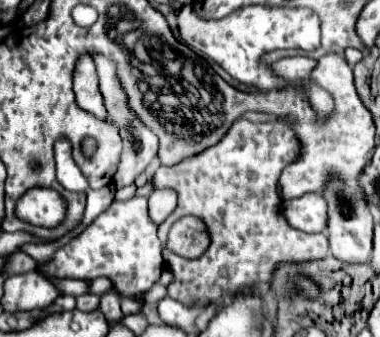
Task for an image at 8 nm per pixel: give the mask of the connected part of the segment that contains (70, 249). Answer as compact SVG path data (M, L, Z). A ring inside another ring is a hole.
M135 197L131 201L113 201L81 235L59 247L47 263L37 263L43 275L59 279L93 280L109 277L113 287L123 297L135 299L141 307L141 295L145 295L161 277L163 243L157 239L157 227L149 221L147 197Z

